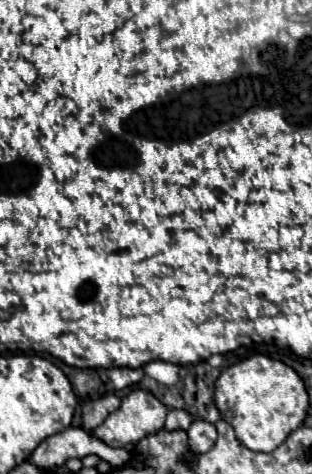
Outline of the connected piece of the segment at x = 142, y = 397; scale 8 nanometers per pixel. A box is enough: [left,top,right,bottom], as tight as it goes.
[93,389,167,447]

